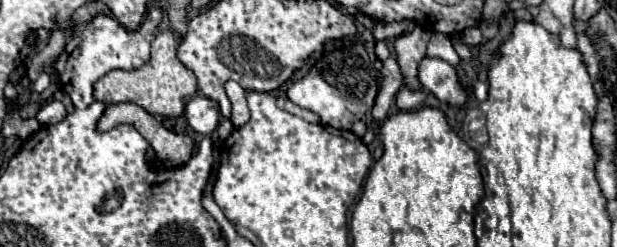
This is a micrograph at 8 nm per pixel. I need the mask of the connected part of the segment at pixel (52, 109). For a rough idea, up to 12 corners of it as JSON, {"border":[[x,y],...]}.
{"border":[[50,101],[38,111],[42,125],[60,123],[66,109],[60,101]]}

